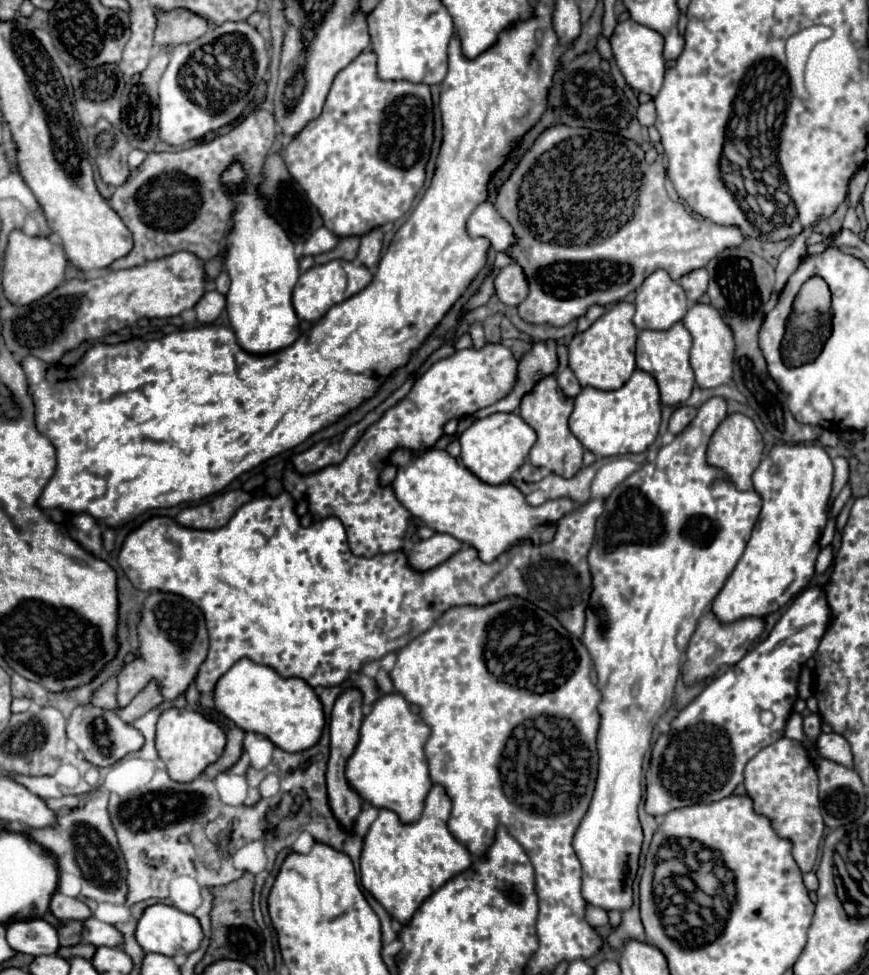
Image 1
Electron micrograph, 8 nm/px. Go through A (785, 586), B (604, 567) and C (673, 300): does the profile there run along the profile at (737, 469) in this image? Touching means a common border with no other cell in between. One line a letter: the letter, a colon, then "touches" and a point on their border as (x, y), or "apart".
A: touches (755, 469)
B: touches (718, 467)
C: apart

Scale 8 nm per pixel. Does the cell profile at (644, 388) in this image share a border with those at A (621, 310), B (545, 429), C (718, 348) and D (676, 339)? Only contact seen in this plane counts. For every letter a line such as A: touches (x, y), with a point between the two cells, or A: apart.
A: touches (611, 389)
B: touches (570, 428)
C: apart
D: touches (656, 383)

